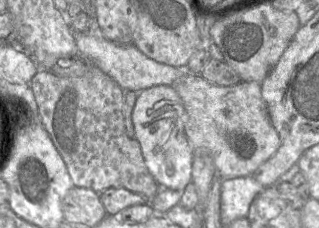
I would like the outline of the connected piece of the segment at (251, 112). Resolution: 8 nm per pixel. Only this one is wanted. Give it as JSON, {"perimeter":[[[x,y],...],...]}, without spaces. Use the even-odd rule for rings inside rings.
{"perimeter":[[[186,73],[172,86],[183,101],[185,134],[191,146],[194,150],[198,147],[211,150],[220,178],[252,175],[280,147],[280,136],[271,123],[262,98],[261,83],[219,86],[200,74]]]}

